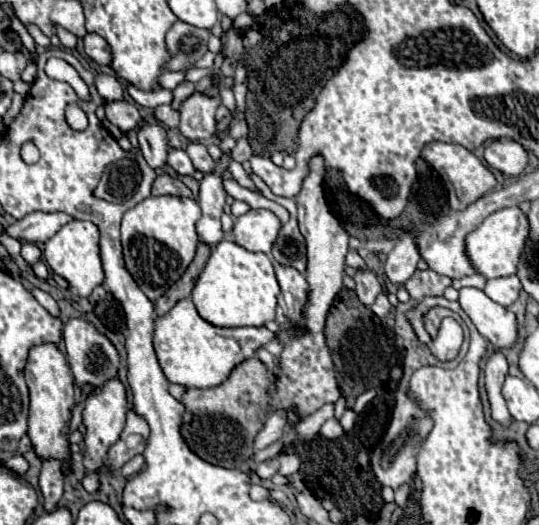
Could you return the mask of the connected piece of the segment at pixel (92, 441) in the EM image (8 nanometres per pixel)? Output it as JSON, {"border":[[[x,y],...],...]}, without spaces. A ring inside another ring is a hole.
{"border":[[[111,379],[111,383],[103,383],[99,391],[93,391],[87,397],[85,411],[83,411],[83,423],[87,427],[85,433],[85,467],[87,467],[87,477],[83,479],[83,485],[89,493],[97,491],[99,487],[99,469],[107,457],[107,449],[119,439],[123,427],[125,427],[125,413],[127,413],[127,389],[119,379]]]}

